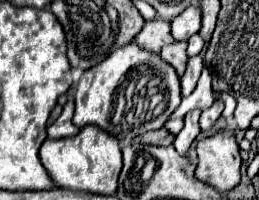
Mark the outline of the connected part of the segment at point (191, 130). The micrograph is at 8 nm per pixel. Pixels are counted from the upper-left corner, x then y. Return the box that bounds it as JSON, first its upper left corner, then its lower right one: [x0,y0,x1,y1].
[173,110,201,156]

